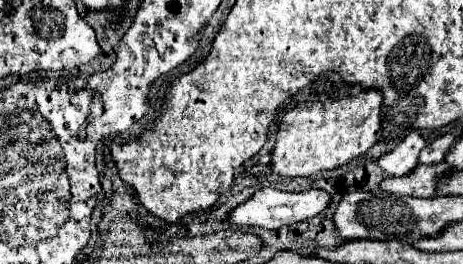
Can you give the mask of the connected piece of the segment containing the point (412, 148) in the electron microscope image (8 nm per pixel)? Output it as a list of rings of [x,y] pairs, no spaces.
[[[409,133],[399,145],[397,149],[393,149],[391,153],[383,155],[377,163],[379,167],[391,175],[391,177],[403,177],[409,175],[417,165],[419,165],[419,153],[421,149],[425,149],[429,143],[417,133]]]

